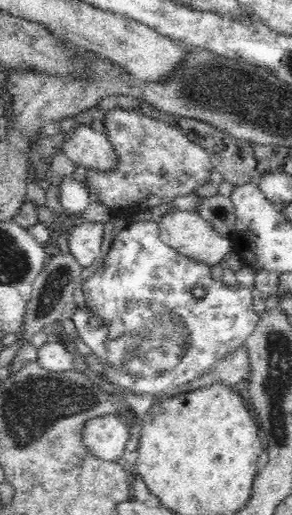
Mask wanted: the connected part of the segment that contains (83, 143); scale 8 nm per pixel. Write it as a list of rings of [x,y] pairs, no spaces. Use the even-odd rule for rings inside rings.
[[[77,124],[68,132],[62,142],[62,151],[75,165],[82,165],[88,171],[115,170],[119,158],[112,151],[106,135],[86,124]]]

